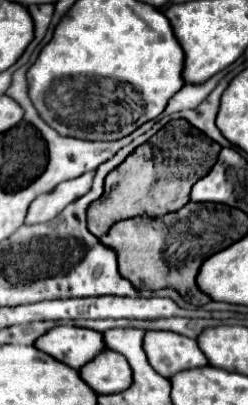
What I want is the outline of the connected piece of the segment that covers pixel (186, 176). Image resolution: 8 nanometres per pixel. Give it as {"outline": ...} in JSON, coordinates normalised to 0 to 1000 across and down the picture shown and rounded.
{"outline":[[[690,296],[577,360],[544,365],[496,405],[440,425],[407,494],[359,504],[359,573],[407,588],[480,543],[544,533],[633,538],[730,519],[762,499],[778,454],[875,400],[883,370],[891,360],[867,346],[843,346],[754,296]]]}

